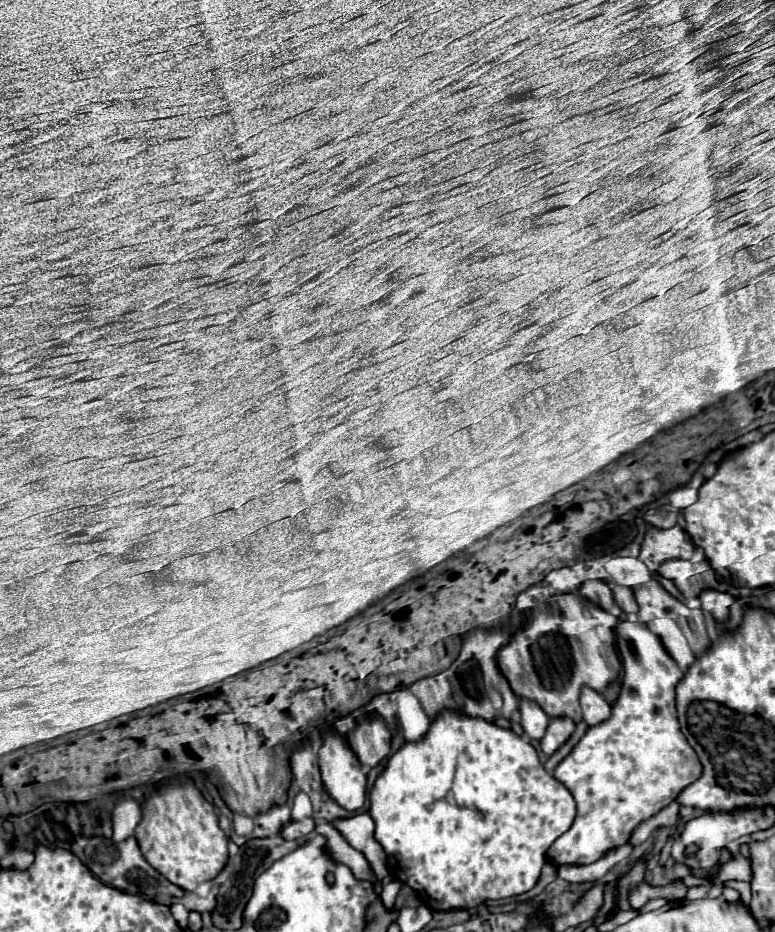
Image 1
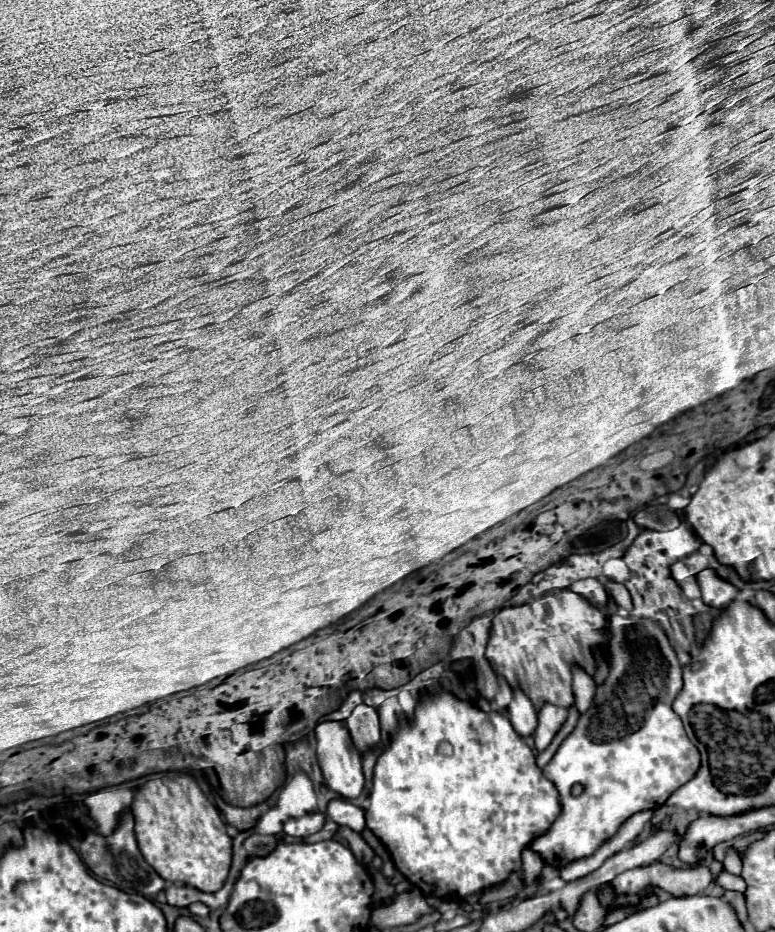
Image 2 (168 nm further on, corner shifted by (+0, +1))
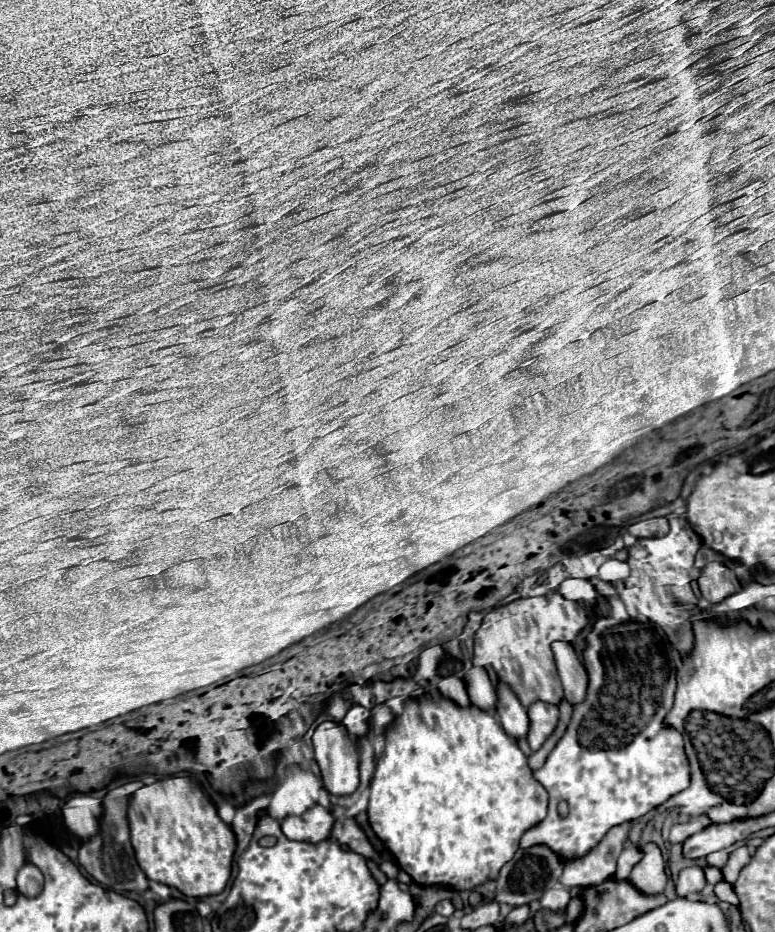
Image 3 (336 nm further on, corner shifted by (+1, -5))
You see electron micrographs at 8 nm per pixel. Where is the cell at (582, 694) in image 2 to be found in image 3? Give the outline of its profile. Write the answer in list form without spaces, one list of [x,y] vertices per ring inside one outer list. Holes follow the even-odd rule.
[[[555,642],[551,644],[555,654],[555,664],[559,678],[565,688],[565,700],[569,704],[579,704],[585,700],[587,694],[587,672],[579,662],[573,646],[569,642]]]

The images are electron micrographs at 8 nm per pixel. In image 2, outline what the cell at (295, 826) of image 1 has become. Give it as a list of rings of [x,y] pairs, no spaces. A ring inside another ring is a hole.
[[[312,812],[300,818],[290,818],[284,822],[284,832],[290,836],[298,836],[298,838],[306,838],[310,834],[316,834],[326,822],[326,814],[322,812]]]

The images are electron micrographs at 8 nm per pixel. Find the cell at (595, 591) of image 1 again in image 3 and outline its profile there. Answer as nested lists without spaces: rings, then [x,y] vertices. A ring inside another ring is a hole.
[[[569,578],[565,580],[559,590],[557,590],[563,598],[573,600],[573,602],[581,602],[587,606],[593,606],[597,600],[597,590],[593,588],[593,584],[589,580],[577,580],[577,578]]]

